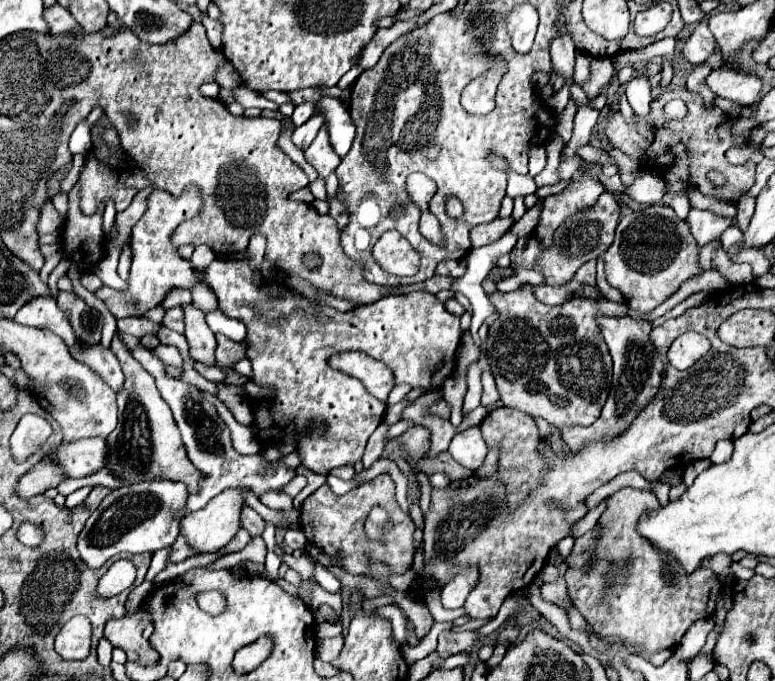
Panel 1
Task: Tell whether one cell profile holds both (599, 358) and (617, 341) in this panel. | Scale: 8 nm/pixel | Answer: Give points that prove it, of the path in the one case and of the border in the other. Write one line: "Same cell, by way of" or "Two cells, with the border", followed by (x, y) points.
Two cells, with the border (562, 429), (567, 425), (591, 426), (600, 417), (602, 408), (607, 402), (613, 378), (613, 360), (610, 356), (608, 345), (604, 342), (604, 338)

